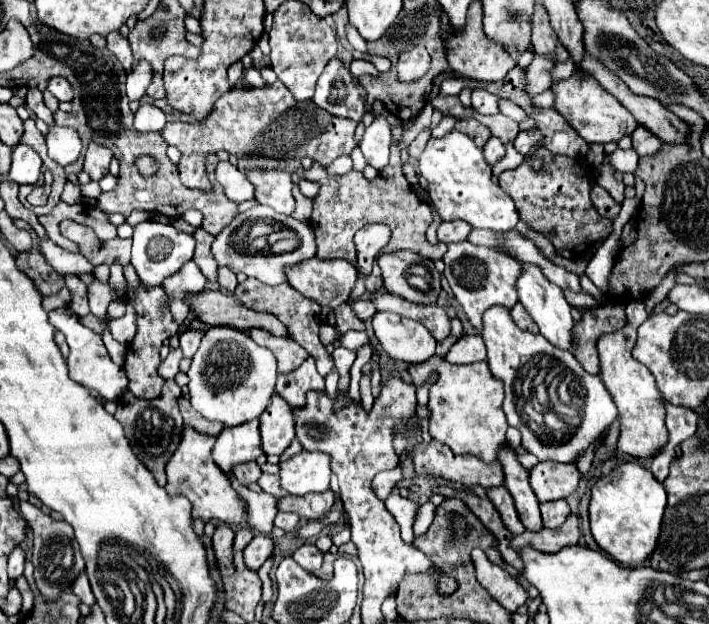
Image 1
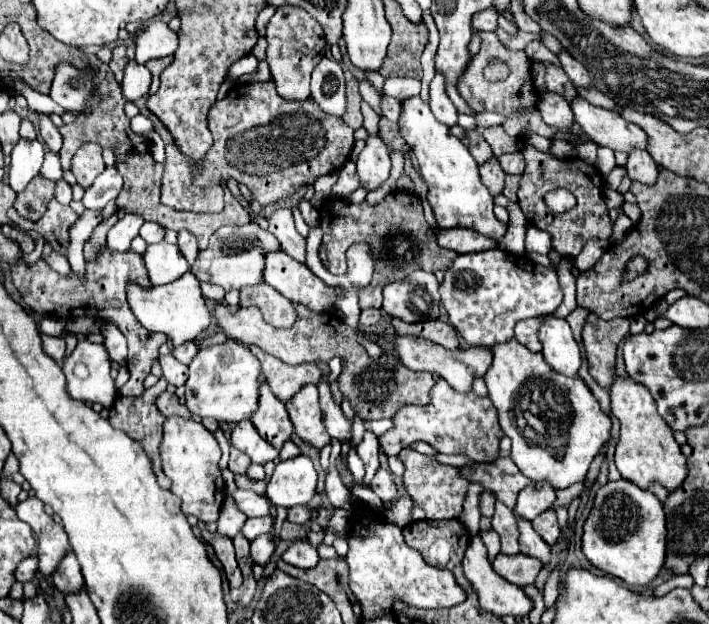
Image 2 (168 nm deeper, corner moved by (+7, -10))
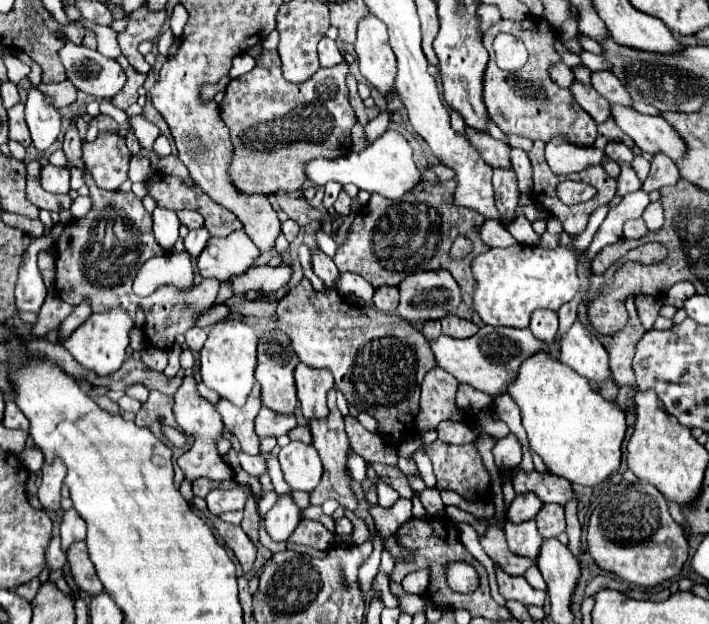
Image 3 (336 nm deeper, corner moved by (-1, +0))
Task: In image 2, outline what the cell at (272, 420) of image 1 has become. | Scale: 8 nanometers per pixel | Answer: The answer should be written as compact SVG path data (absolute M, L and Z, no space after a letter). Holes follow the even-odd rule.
M260 380L260 398L258 398L258 410L252 414L252 424L256 426L258 434L266 438L276 450L282 448L282 444L292 434L292 422L288 418L284 402L280 402L272 390L268 390L268 384Z

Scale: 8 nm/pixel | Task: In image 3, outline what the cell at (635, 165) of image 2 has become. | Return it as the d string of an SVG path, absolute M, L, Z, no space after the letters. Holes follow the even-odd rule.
M658 152L652 158L652 168L650 168L650 174L644 180L642 188L644 188L644 192L652 192L652 190L658 190L662 186L676 184L676 178L680 178L680 172L678 172L674 160L668 158L666 154Z

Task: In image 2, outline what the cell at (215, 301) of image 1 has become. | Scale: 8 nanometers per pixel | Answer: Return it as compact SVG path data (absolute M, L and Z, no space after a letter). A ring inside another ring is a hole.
M224 304L216 306L216 320L218 326L228 334L228 338L234 338L242 344L256 344L260 350L280 358L284 364L296 366L296 364L328 364L334 356L338 356L344 362L342 380L356 378L358 382L338 382L338 388L342 396L350 402L354 414L358 414L362 420L380 420L380 418L392 418L400 406L406 404L418 404L426 406L430 402L430 390L434 382L438 380L432 372L414 372L408 370L396 354L382 350L380 358L370 358L366 348L358 342L358 336L364 334L368 340L374 340L374 336L366 334L360 328L352 328L342 322L342 318L336 312L310 312L306 306L296 304L296 322L290 328L274 328L264 322L260 310L256 306L250 308L228 308Z

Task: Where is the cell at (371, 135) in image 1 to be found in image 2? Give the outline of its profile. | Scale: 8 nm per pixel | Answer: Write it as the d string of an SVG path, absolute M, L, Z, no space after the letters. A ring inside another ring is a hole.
M380 134L368 136L366 146L356 162L356 174L360 178L360 186L364 186L368 192L376 190L382 182L388 180L390 168L392 168L390 150L380 138Z

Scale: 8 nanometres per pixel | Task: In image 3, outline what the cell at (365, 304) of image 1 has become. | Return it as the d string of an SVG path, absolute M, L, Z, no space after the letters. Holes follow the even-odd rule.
M380 286L380 288L376 288L372 304L380 312L396 312L398 288L396 286Z

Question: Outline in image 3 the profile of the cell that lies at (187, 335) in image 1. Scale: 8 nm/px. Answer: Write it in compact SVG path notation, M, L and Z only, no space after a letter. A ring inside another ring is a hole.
M192 328L192 330L186 332L186 344L188 344L188 348L192 352L200 352L202 346L204 346L204 342L206 342L206 330Z

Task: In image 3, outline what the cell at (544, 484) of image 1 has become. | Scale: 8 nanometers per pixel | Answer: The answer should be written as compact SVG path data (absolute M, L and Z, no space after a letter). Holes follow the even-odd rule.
M526 492L526 494L518 494L512 502L512 506L508 508L508 518L512 522L524 522L530 520L538 514L538 510L542 508L542 500L534 494L534 492Z

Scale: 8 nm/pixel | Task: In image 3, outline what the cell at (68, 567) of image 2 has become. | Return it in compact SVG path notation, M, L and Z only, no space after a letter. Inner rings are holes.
M76 510L64 512L60 536L62 536L62 550L64 552L68 552L68 548L74 542L80 542L86 538L86 524L84 524L84 520L80 520L80 516L76 516Z

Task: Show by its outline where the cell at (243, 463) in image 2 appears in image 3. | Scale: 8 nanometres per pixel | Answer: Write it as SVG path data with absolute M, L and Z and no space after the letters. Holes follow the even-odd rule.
M256 384L244 406L238 408L228 400L220 400L216 404L216 410L220 412L224 426L240 440L242 452L252 454L252 456L256 456L260 452L258 436L254 432L254 418L256 418L258 410L262 408L258 396L260 396L260 390L258 390L258 384Z

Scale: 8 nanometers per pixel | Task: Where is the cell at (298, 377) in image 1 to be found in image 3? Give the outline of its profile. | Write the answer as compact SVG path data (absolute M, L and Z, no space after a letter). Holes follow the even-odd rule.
M332 388L328 392L328 416L326 418L312 418L308 422L310 426L310 432L312 432L312 446L318 450L320 458L322 458L322 464L324 464L324 476L322 476L322 482L316 486L316 490L310 494L310 504L312 506L320 506L322 502L326 502L328 498L334 498L338 500L346 510L356 510L358 504L356 504L356 498L350 490L350 480L346 476L346 454L348 454L348 436L344 432L344 420L342 420L342 414L340 410L336 408L336 390Z

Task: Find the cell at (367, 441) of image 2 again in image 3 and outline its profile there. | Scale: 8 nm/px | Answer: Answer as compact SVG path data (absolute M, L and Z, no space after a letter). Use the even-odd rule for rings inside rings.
M377 478L378 504L382 507L391 507L399 498L399 494L390 486L385 484L381 478Z

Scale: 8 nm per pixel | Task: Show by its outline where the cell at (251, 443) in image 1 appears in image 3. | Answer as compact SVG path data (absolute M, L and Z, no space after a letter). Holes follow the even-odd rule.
M260 408L256 416L256 434L260 438L274 436L280 438L288 434L292 428L296 428L296 418L292 416L276 416L276 412L268 412L268 408Z

